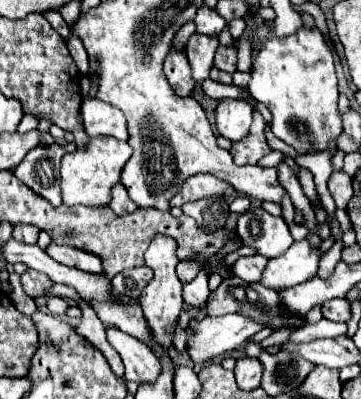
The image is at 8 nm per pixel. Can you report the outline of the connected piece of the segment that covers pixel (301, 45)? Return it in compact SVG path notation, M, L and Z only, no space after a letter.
M266 24L258 28L254 36L254 40L268 40L264 40L264 48L260 48L252 58L254 66L248 90L270 110L272 132L282 142L292 146L298 154L308 154L310 150L324 152L342 134L332 50L318 28L300 28L286 38L272 38L270 28L272 24Z

